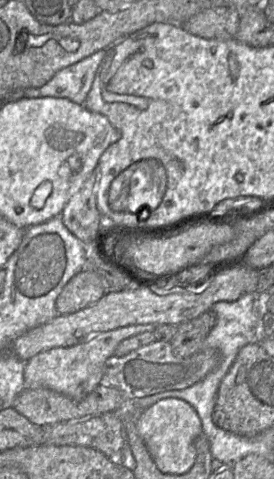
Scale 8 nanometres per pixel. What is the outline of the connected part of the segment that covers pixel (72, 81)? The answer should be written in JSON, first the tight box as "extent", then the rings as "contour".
{"extent":[25,50,106,105],"contour":[[[99,50],[60,70],[42,87],[25,89],[25,98],[66,98],[83,105],[105,55],[106,50]]]}

